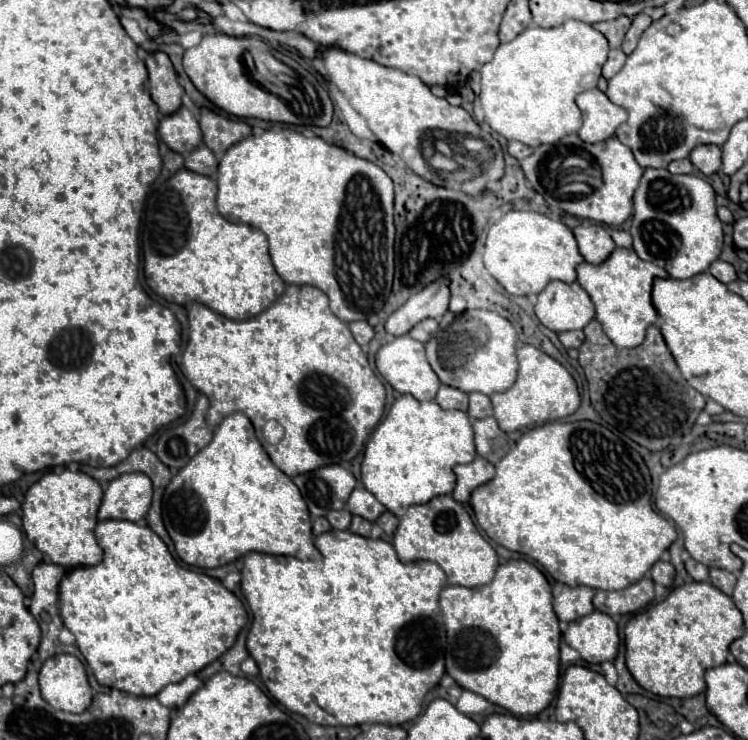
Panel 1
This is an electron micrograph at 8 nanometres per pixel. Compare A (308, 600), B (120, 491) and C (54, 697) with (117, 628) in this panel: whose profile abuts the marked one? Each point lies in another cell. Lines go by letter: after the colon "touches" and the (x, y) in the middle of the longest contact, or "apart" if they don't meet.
A: touches (247, 609)
B: touches (121, 519)
C: touches (84, 663)

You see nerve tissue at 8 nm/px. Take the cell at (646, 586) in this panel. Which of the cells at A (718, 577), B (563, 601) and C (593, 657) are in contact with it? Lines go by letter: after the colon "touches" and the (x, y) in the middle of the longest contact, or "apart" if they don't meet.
A: apart
B: touches (592, 600)
C: touches (605, 613)

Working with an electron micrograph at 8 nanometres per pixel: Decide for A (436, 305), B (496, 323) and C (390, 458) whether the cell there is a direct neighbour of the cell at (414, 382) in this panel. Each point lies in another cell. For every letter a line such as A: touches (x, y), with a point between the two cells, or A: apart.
A: touches (401, 335)
B: touches (430, 365)
C: touches (417, 399)

